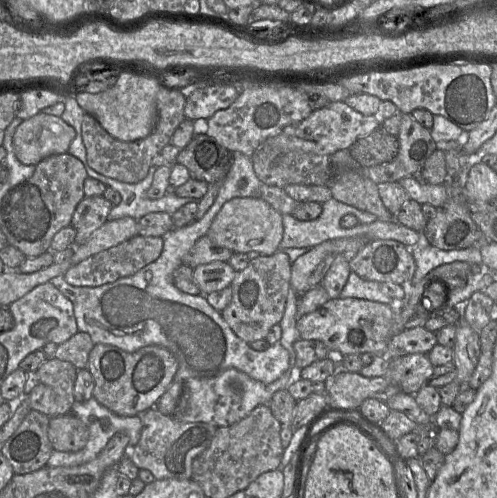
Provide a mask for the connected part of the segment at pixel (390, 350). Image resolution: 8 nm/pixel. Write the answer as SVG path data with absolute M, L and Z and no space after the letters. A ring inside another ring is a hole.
M414 327L394 335L387 347L387 359L415 353L428 354L438 343L436 334L424 327Z

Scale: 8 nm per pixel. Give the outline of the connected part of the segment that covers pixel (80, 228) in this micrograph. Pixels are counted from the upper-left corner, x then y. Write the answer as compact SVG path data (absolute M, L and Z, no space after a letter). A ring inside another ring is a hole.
M85 196L78 203L71 220L71 226L76 231L76 245L84 244L91 234L107 221L112 206L103 196Z

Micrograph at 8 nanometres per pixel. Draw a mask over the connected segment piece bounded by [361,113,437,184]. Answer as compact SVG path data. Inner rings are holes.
M401 114L401 126L397 138L399 140L399 151L392 161L361 168L362 173L376 184L399 182L404 177L413 176L426 159L437 149L437 144L433 140L430 130L418 123L410 114Z

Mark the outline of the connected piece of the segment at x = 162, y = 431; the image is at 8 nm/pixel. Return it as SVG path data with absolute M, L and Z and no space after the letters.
M156 408L141 412L140 419L141 436L127 457L139 469L149 470L155 479L191 479L193 460L209 447L218 427L203 422L181 422Z

